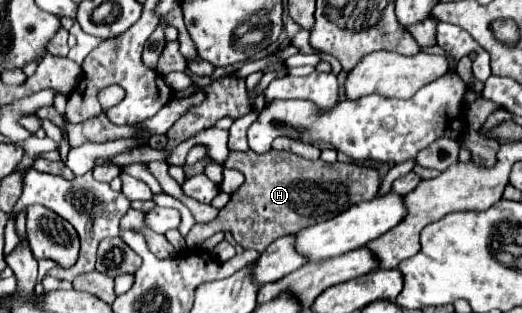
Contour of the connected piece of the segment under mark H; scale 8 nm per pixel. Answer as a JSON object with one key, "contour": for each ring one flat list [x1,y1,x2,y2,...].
{"contour":[[270,150,266,154,246,152,230,152,224,168,234,168,244,174,244,184,230,196,230,202,222,208,216,220,208,224,194,224,194,228,186,236,188,248,200,246,214,232,232,232,236,244,242,248,250,248,256,252,266,250,276,238,296,234,302,226,310,226,314,222,330,220,350,206,372,200,378,194,378,172,364,170,356,164,326,164,322,160,310,162,292,152]]}

